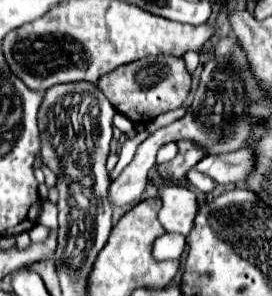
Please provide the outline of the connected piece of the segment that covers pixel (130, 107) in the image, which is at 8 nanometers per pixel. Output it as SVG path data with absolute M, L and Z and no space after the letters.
M144 57L144 61L134 61L132 65L122 65L120 69L108 73L108 77L102 77L98 81L98 87L116 107L116 111L126 115L134 123L146 125L160 113L182 107L188 99L192 79L182 59L176 61L176 57Z

